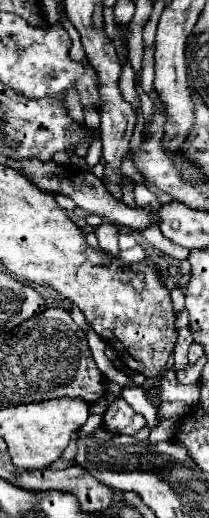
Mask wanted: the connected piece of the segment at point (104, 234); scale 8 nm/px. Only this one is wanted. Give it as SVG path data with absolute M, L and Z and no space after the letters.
M102 223L100 227L96 227L96 239L100 243L100 249L106 253L106 255L112 255L116 257L118 255L118 227L116 225L110 225L110 223Z

